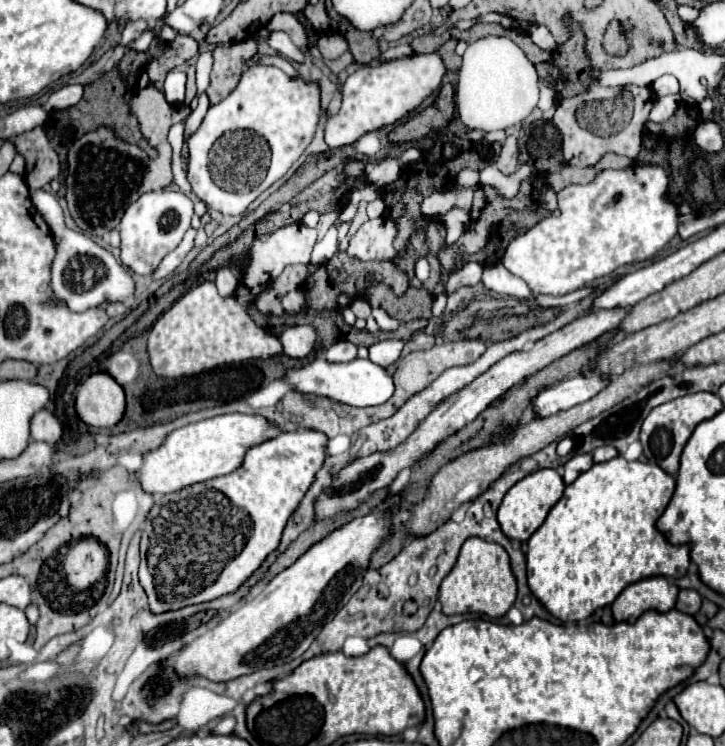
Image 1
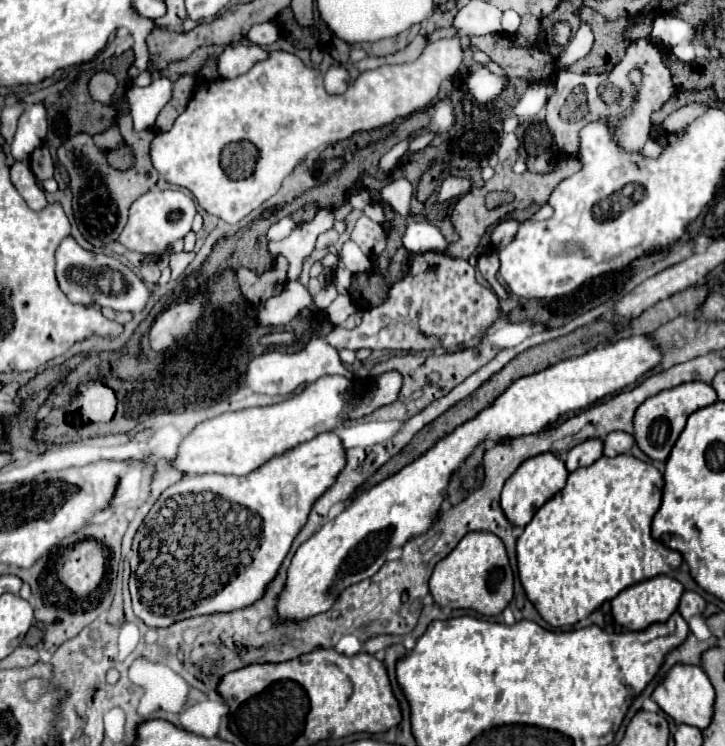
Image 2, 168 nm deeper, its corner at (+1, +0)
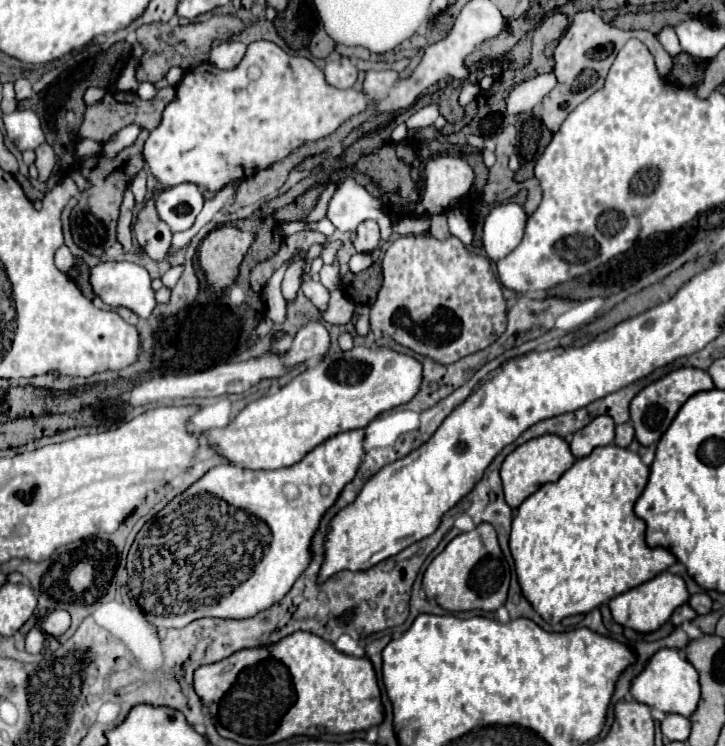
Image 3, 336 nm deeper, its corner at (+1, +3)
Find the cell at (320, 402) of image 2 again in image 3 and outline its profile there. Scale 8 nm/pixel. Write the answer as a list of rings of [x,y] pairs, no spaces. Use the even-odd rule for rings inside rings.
[[[354,346],[348,352],[328,354],[322,362],[310,366],[308,370],[292,378],[276,394],[262,396],[250,402],[226,428],[206,430],[204,436],[208,436],[210,448],[216,454],[228,458],[236,466],[242,464],[244,468],[252,468],[252,470],[286,468],[300,462],[310,450],[314,450],[318,444],[326,442],[328,438],[346,430],[366,428],[382,412],[406,404],[416,396],[420,384],[422,384],[422,364],[416,358],[382,346],[374,346],[374,348]]]

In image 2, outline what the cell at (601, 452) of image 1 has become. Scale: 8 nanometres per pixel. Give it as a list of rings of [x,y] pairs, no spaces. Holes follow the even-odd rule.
[[[614,431],[604,439],[604,455],[606,457],[616,457],[622,453],[628,453],[630,447],[634,445],[634,439],[630,435],[624,435],[620,431]]]

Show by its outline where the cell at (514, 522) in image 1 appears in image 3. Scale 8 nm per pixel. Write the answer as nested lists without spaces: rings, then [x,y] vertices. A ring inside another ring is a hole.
[[[544,434],[538,438],[532,438],[518,446],[512,454],[506,456],[500,476],[504,482],[504,496],[510,508],[518,508],[530,494],[534,494],[542,484],[556,482],[570,466],[574,464],[574,456],[570,452],[570,444],[556,434]]]

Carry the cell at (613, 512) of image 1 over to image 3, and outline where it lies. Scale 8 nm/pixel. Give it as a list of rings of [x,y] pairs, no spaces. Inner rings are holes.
[[[616,444],[600,446],[588,456],[578,458],[556,482],[544,484],[518,506],[516,516],[512,518],[510,552],[524,598],[548,624],[556,624],[566,616],[586,614],[602,602],[652,580],[676,562],[668,550],[646,546],[646,524],[634,514],[634,504],[646,488],[648,472],[650,468],[636,452]]]

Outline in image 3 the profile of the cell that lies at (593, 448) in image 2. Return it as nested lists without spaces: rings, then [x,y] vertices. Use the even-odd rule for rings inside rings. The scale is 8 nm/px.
[[[596,416],[590,424],[586,424],[580,432],[576,432],[570,440],[570,450],[576,458],[588,456],[598,446],[608,446],[614,442],[616,424],[610,416]]]

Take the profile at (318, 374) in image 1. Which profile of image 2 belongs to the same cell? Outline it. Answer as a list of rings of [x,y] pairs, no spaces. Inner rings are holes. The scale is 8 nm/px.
[[[312,337],[308,341],[308,345],[304,347],[304,351],[300,353],[282,353],[282,351],[268,351],[256,359],[250,361],[248,371],[244,375],[244,383],[254,389],[256,393],[266,393],[266,395],[290,395],[292,391],[296,391],[302,385],[310,385],[320,377],[326,375],[342,375],[346,379],[354,379],[354,373],[348,371],[344,367],[344,363],[340,361],[338,353],[330,349],[330,345],[320,339],[320,337]]]

